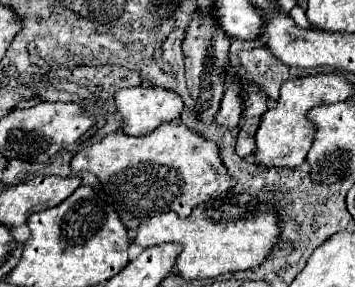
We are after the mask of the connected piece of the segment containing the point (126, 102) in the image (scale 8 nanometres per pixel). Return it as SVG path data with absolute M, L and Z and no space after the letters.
M159 86L123 88L115 94L115 104L125 118L123 132L131 136L149 134L157 126L177 120L185 108L177 92Z

